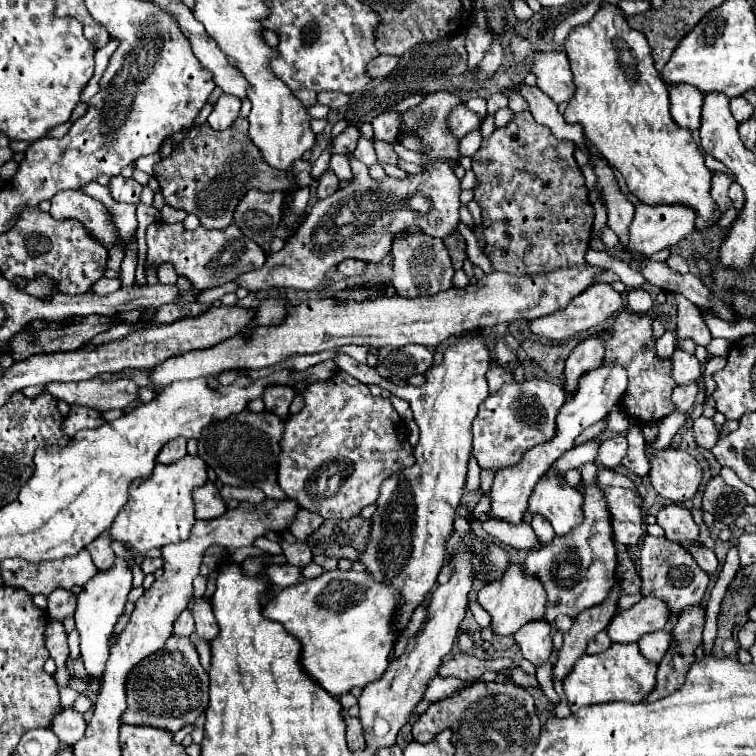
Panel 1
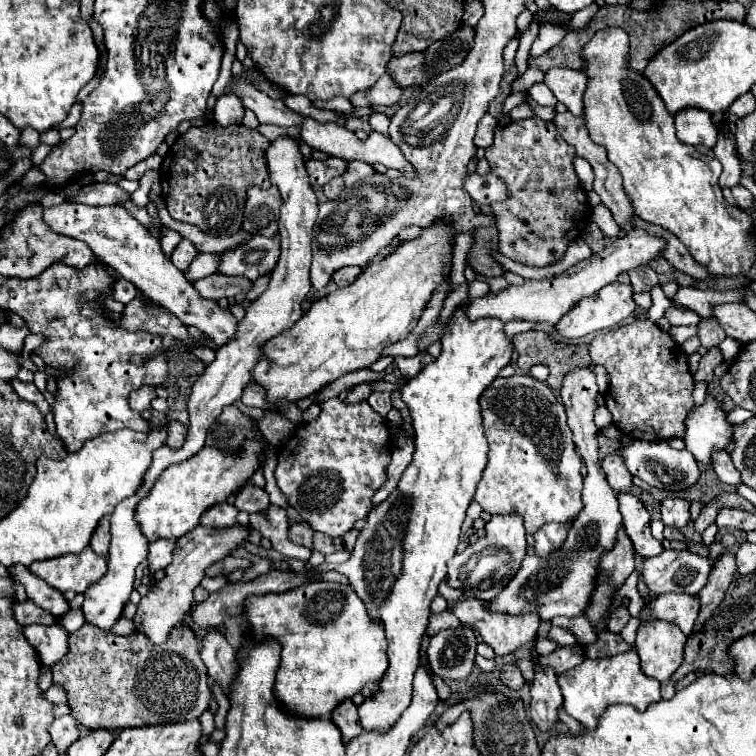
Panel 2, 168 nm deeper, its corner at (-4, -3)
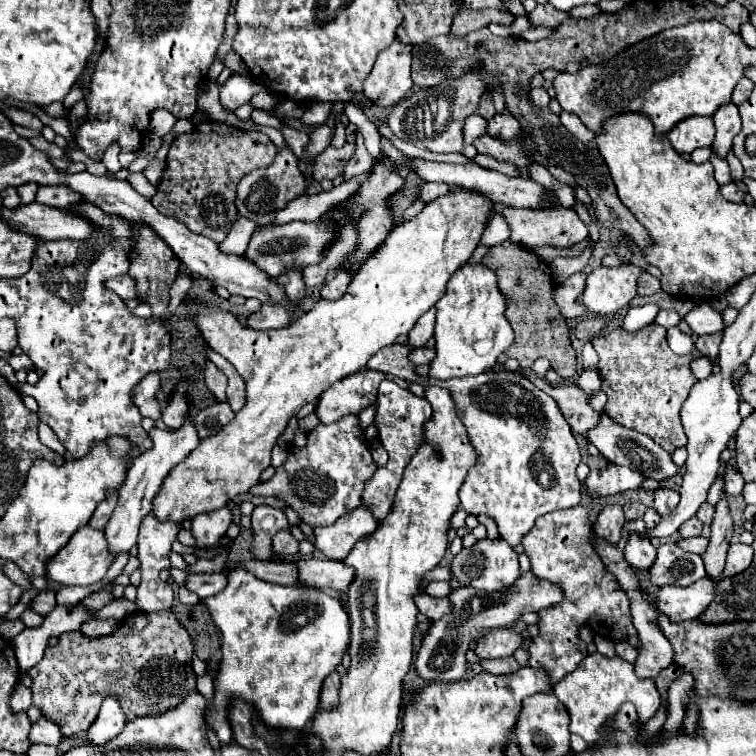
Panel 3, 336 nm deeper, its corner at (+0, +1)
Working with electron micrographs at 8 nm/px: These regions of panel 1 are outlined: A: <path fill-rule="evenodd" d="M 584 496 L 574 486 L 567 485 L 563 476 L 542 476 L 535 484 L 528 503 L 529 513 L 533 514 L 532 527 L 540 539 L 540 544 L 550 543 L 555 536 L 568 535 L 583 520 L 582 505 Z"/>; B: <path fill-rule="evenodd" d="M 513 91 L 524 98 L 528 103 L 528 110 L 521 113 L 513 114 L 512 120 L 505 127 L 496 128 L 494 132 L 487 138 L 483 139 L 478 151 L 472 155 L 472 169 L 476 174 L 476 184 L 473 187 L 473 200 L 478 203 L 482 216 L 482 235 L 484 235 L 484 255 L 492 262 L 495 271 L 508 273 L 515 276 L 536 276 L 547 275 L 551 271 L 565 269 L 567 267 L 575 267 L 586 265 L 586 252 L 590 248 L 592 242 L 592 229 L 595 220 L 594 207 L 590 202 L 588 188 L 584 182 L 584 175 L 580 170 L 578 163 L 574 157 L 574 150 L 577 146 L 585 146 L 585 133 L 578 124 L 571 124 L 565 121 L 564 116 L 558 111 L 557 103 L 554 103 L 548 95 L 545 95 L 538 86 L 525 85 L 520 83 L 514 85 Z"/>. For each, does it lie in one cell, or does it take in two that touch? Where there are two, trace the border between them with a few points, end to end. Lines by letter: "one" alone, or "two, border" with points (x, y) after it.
A: two, border (533, 514), (541, 514), (550, 523), (555, 535)
B: two, border (528, 109), (531, 115), (538, 122), (546, 126), (556, 138), (570, 140), (577, 145)

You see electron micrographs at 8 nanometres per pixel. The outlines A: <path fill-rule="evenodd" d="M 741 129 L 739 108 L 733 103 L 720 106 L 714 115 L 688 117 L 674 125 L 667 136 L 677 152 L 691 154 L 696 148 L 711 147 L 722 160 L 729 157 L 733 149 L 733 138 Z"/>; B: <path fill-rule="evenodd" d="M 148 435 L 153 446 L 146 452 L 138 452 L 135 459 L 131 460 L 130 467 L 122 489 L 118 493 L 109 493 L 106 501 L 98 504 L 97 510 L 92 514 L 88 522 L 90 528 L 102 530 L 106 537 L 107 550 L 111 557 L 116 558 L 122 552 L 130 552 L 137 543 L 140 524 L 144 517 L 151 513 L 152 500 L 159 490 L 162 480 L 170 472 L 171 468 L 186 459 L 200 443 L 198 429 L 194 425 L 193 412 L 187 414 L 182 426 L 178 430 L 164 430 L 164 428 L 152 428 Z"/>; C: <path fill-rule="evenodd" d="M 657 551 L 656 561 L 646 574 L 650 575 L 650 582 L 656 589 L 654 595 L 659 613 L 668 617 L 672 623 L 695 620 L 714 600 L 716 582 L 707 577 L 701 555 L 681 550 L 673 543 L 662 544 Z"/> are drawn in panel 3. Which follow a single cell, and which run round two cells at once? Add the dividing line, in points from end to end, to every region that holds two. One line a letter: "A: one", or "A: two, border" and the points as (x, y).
A: two, border (712, 117), (714, 137), (711, 147)
B: two, border (118, 493), (113, 512), (105, 523), (103, 531)
C: two, border (706, 577), (701, 577), (687, 586), (667, 584), (655, 588)

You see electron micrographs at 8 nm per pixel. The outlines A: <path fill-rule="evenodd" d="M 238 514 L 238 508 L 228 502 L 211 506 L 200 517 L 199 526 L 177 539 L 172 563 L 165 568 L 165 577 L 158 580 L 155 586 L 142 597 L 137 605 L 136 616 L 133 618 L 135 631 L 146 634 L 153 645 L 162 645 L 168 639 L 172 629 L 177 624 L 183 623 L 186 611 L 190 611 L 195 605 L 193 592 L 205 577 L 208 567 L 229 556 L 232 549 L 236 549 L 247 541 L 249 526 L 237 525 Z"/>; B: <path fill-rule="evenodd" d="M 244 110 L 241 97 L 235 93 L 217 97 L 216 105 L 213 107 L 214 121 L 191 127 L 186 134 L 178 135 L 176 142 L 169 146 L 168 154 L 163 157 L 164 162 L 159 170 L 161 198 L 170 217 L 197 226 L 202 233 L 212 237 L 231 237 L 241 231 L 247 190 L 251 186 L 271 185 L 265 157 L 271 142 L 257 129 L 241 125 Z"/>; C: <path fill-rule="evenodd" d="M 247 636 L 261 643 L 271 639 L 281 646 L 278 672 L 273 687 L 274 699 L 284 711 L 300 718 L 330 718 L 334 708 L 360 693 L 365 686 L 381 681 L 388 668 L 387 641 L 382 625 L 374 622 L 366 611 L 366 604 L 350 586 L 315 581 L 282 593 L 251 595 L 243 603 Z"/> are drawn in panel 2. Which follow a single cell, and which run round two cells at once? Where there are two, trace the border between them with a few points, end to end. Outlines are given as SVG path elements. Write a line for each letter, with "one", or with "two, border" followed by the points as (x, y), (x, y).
A: two, border (199, 525), (201, 524), (205, 528), (224, 528), (236, 525)
B: two, border (214, 121), (220, 126), (240, 125)
C: one

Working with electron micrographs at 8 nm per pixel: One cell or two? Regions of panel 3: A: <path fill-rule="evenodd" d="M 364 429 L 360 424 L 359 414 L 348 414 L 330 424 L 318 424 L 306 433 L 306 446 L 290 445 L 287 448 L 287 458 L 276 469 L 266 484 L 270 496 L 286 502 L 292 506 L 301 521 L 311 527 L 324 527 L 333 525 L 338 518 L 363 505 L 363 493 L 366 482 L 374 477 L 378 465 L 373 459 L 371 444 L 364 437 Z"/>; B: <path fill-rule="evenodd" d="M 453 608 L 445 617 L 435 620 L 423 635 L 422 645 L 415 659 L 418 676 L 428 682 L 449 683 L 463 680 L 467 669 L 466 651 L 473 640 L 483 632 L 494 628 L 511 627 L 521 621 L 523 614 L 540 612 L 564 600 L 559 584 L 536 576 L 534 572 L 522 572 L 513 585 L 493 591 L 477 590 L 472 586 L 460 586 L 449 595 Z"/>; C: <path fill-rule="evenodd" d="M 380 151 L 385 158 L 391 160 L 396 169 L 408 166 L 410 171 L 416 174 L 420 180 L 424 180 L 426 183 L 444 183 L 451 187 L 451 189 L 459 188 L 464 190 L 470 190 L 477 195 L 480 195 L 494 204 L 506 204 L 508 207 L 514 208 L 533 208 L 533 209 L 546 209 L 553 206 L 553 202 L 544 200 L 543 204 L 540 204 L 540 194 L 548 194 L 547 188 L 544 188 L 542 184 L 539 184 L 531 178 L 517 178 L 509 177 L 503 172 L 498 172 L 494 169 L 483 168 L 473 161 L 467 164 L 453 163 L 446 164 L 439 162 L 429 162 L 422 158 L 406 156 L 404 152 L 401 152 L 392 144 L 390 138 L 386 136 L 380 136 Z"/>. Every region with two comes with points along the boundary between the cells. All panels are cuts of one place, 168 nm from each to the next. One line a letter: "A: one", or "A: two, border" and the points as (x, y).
A: one
B: one
C: one

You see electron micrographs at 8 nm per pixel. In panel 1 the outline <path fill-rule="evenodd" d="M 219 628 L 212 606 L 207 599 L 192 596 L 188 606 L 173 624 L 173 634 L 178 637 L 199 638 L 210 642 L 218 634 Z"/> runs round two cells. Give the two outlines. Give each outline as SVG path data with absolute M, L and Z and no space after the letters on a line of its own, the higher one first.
M192 596L187 608L191 611L195 622L195 636L200 641L210 642L218 634L219 628L212 606L207 599Z
M189 608L184 609L182 614L173 624L173 634L178 637L195 638L195 622Z

